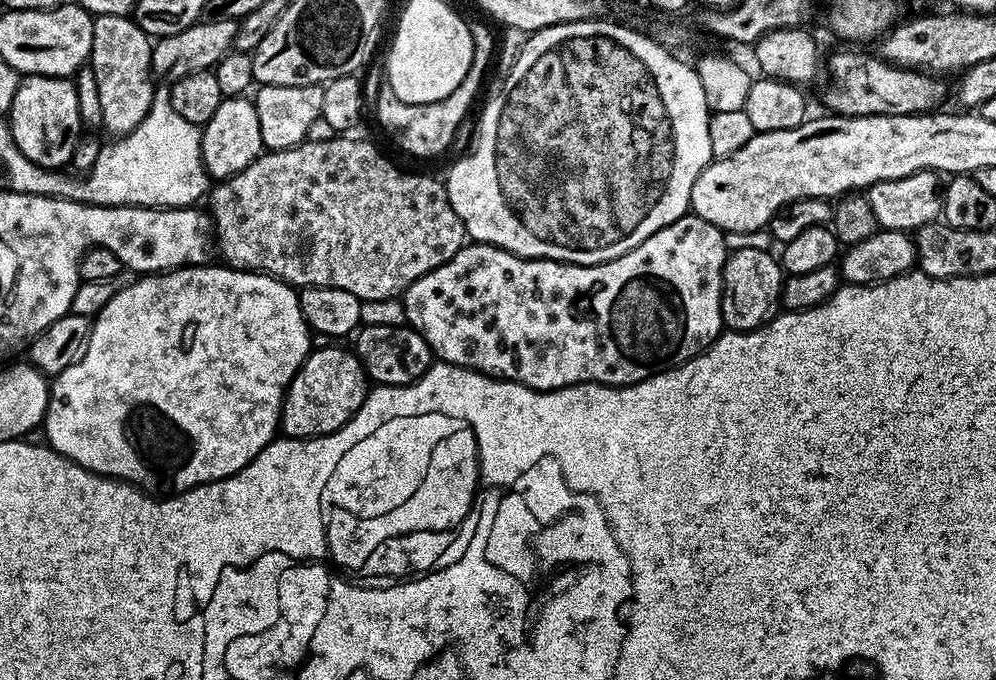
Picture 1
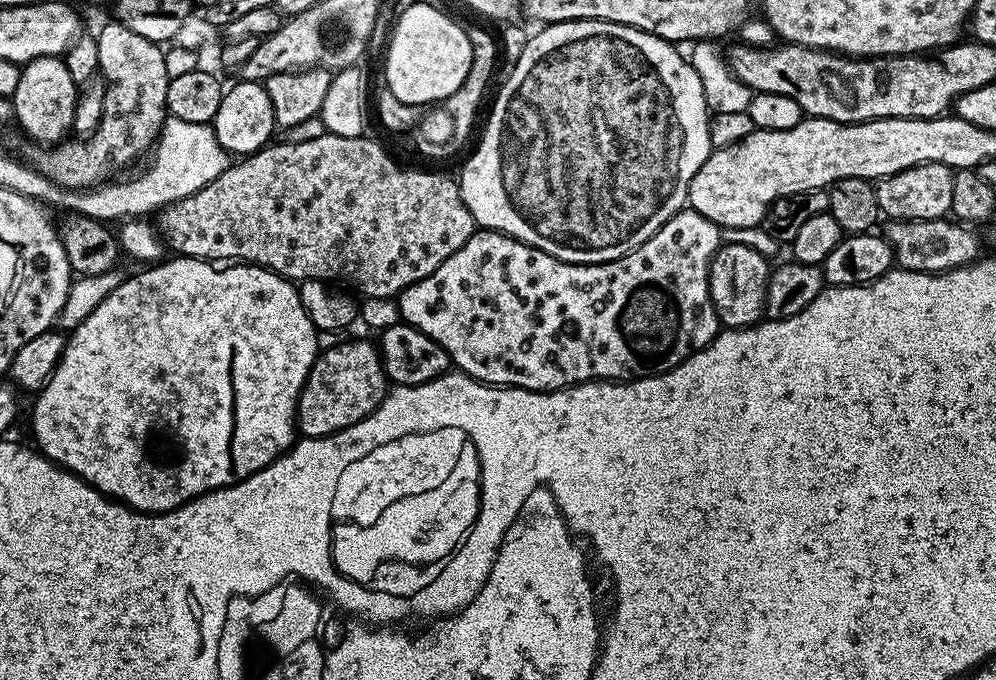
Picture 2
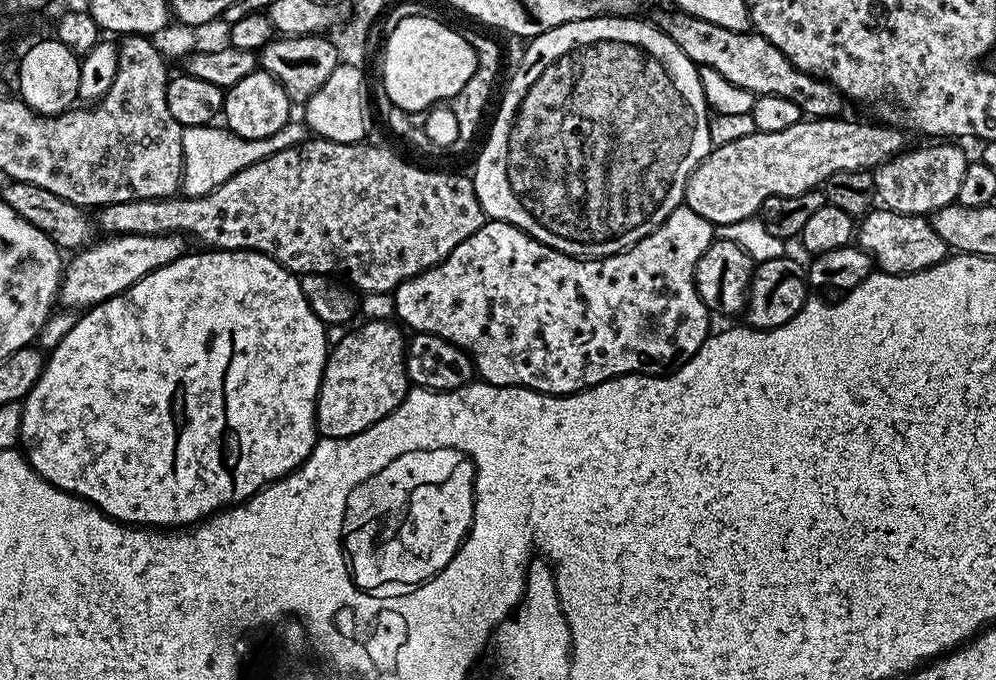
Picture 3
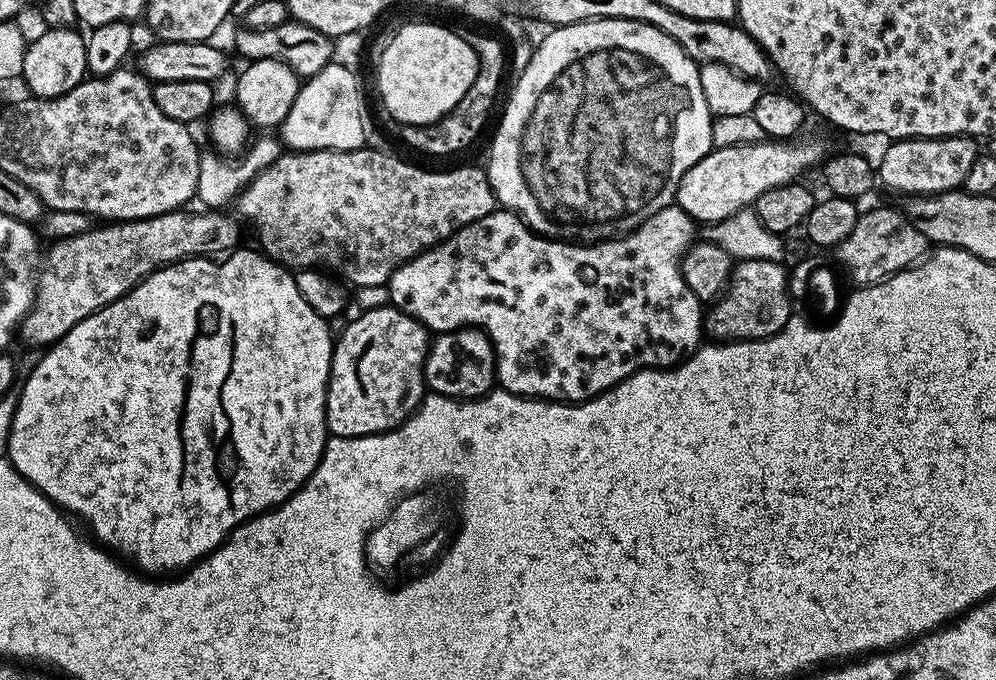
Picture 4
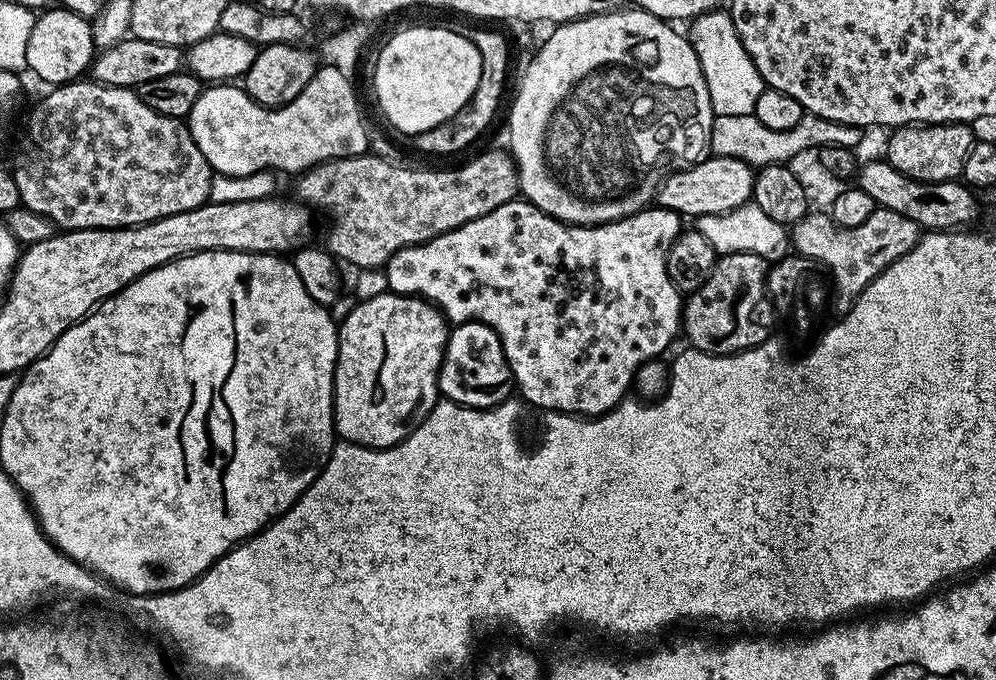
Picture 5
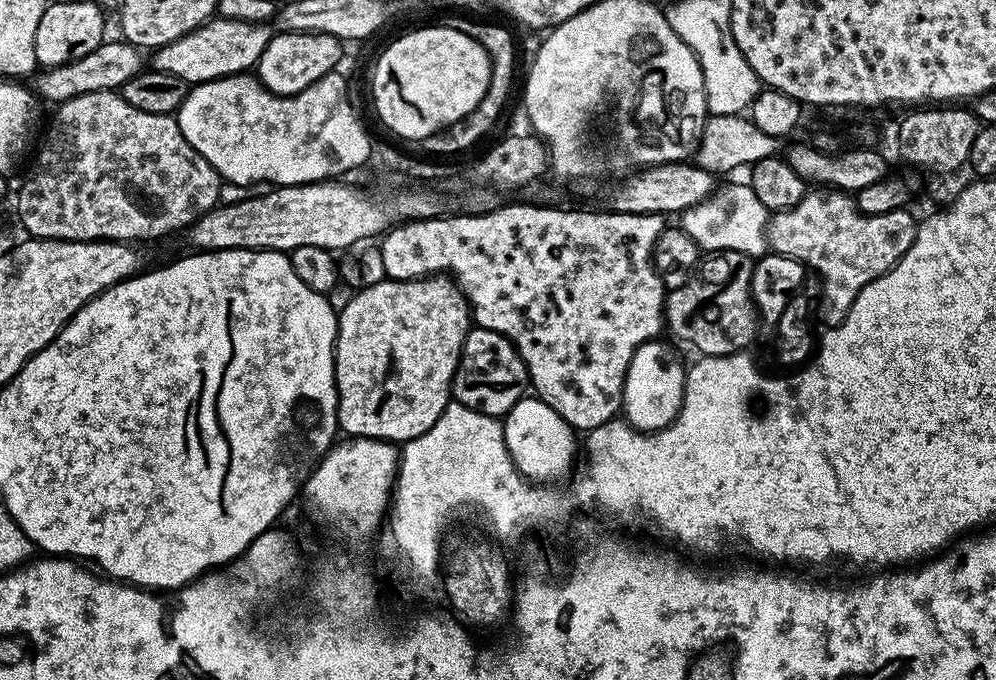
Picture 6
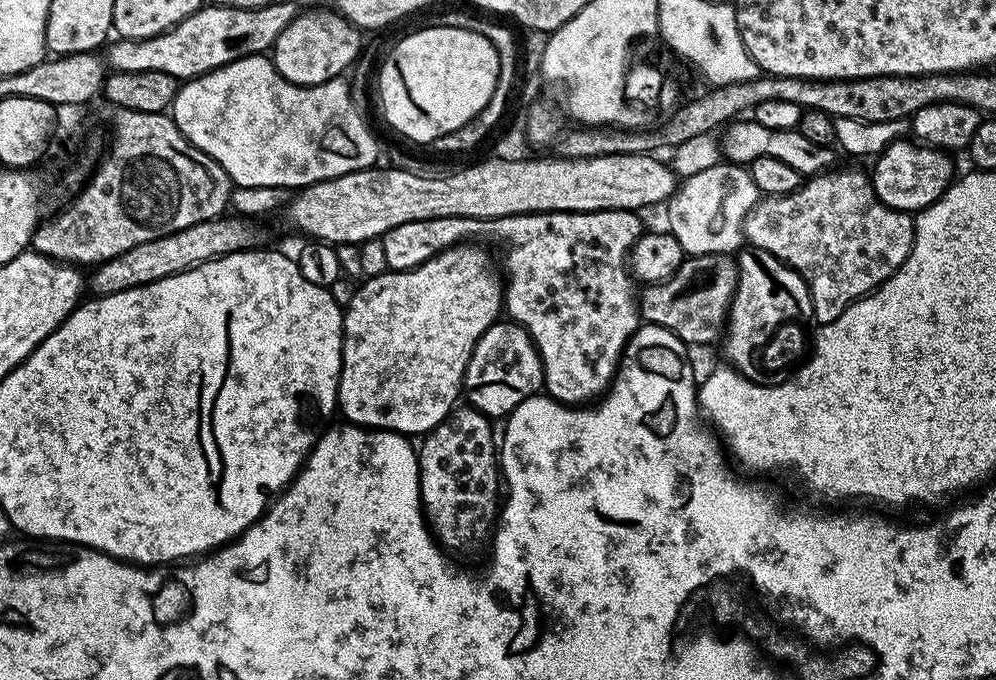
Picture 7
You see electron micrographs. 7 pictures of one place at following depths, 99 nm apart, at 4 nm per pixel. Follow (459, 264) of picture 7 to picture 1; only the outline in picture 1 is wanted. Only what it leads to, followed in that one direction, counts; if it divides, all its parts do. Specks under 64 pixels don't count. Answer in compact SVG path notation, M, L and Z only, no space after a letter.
M338 346L309 351L304 365L294 374L294 378L288 384L288 391L284 394L284 407L280 409L279 431L285 437L293 440L307 440L314 436L328 436L336 432L348 421L352 415L362 406L362 402L370 391L368 375L364 373L364 367L355 351Z

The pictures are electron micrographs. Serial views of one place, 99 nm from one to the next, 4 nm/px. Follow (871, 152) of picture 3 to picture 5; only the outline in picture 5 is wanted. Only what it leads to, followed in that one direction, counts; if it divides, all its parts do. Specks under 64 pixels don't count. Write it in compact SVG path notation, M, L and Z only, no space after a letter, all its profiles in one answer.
M709 155L698 164L691 164L680 172L670 172L663 177L660 189L656 191L655 203L672 212L679 212L684 218L722 215L751 201L753 179L754 169L751 164L738 158Z

